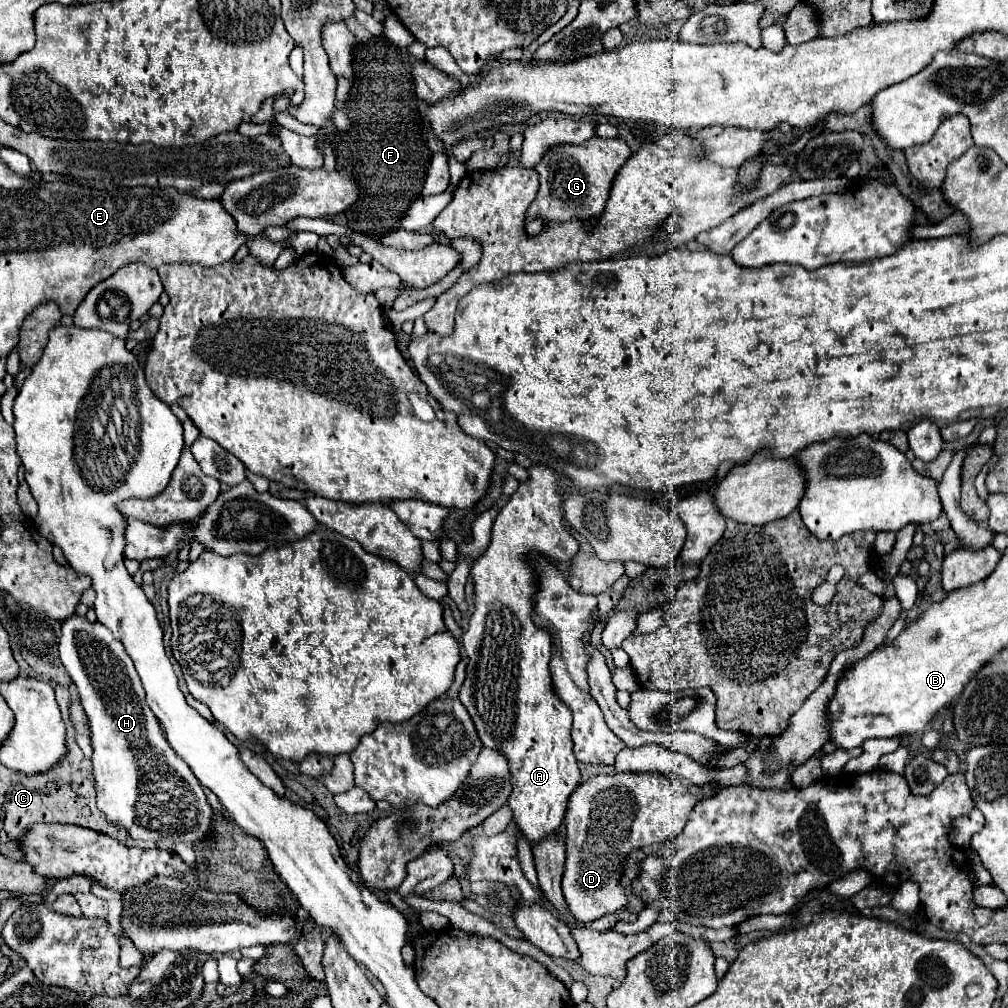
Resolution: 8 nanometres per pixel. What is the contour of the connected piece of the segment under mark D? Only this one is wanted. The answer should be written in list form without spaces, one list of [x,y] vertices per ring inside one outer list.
[[[614,773],[614,775],[596,775],[586,783],[580,783],[570,795],[566,811],[566,871],[562,877],[562,891],[568,903],[572,917],[586,925],[602,915],[624,909],[626,897],[620,887],[622,861],[624,857],[638,847],[662,843],[674,839],[686,825],[686,817],[696,805],[696,797],[678,781],[678,777],[662,773]]]

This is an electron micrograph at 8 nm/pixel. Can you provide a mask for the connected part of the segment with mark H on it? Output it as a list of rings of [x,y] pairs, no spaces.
[[[74,615],[62,623],[60,659],[72,677],[84,711],[90,719],[94,749],[92,767],[98,785],[98,807],[104,811],[106,819],[126,827],[136,841],[144,841],[148,845],[172,845],[180,841],[194,843],[206,837],[210,833],[210,817],[214,811],[188,763],[184,763],[184,759],[180,759],[164,739],[160,721],[152,715],[152,709],[146,703],[144,687],[122,643],[116,641],[104,625],[90,623],[86,617]]]

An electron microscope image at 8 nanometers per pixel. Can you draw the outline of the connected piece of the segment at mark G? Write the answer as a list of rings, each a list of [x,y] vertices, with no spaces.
[[[592,137],[580,145],[556,145],[550,147],[540,163],[536,165],[536,171],[540,175],[540,191],[534,199],[534,203],[528,209],[528,217],[542,217],[544,221],[568,221],[570,217],[584,217],[590,219],[594,215],[600,215],[604,211],[606,199],[610,195],[612,179],[622,167],[622,163],[632,155],[628,145],[614,137],[614,139],[600,139]]]

